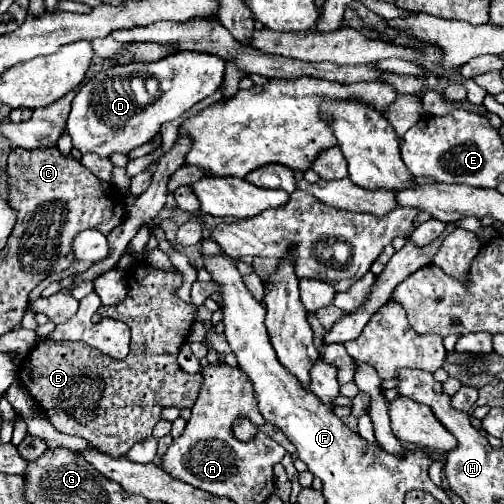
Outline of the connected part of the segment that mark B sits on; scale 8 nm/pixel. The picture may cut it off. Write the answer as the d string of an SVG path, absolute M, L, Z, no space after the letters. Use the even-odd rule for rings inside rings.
M136 262L128 270L128 284L130 292L120 306L100 306L98 312L92 316L92 322L100 322L102 318L114 318L124 322L132 330L130 340L130 354L122 360L114 360L100 350L84 344L84 342L54 342L44 340L34 346L30 356L24 360L20 368L20 380L24 388L32 394L38 406L48 414L54 428L64 434L80 436L100 452L110 456L126 454L136 442L148 438L160 420L160 414L168 406L178 408L192 408L196 396L200 394L202 374L188 374L180 368L178 355L190 334L196 308L184 300L180 300L172 290L182 286L182 272L178 270L160 270L148 262Z

